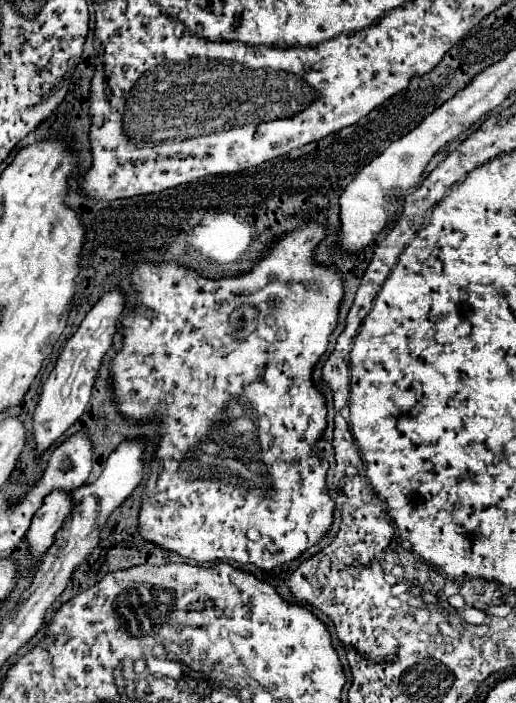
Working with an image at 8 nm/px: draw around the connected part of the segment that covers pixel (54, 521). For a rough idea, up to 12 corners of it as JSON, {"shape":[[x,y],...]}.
{"shape":[[53,490],[27,540],[35,556],[51,546],[73,510],[73,490]]}

